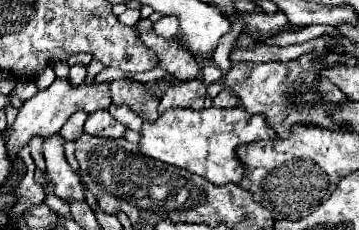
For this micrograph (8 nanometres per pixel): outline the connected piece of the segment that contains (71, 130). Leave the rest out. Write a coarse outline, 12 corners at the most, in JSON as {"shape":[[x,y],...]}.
{"shape":[[82,110],[72,114],[60,134],[76,140],[84,130],[86,118]]}

